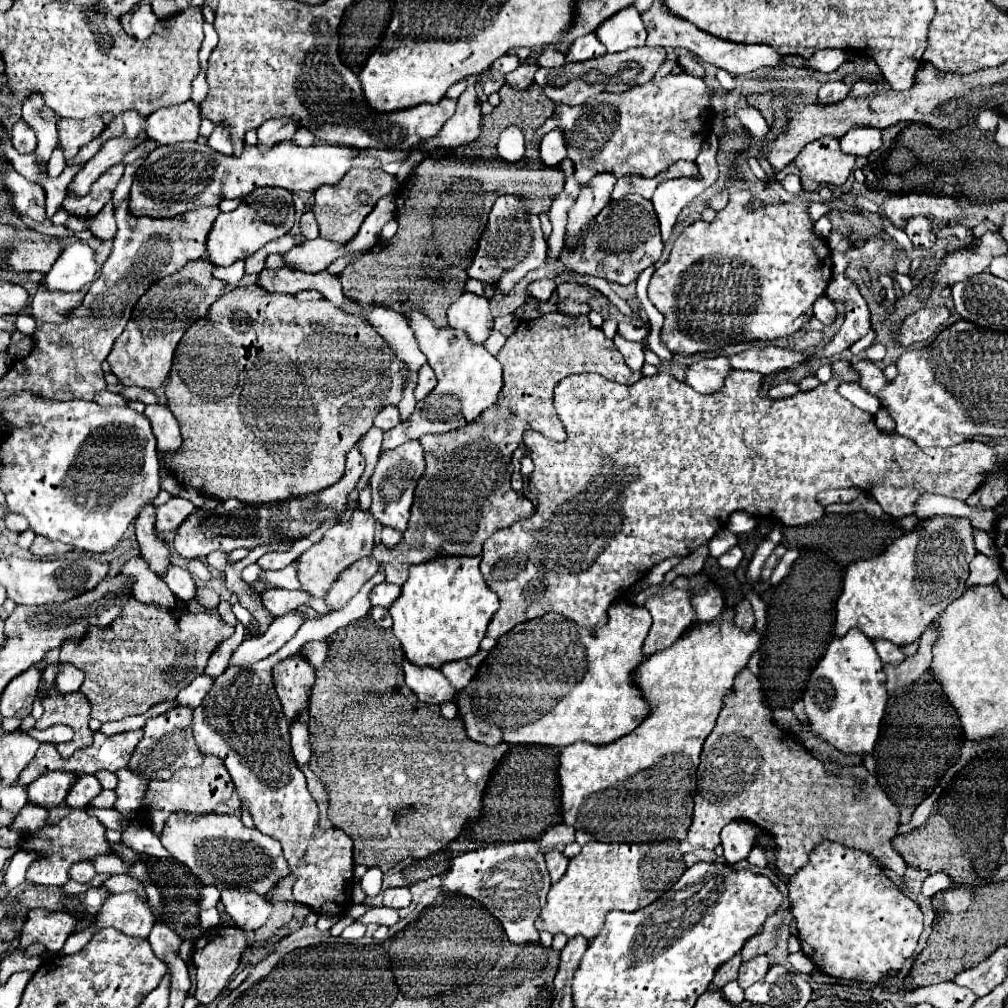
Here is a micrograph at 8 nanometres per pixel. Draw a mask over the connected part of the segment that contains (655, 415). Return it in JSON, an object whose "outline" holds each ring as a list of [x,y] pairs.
{"outline":[[[839,360],[832,364],[834,379],[828,383],[818,385],[814,391],[808,393],[798,393],[796,397],[772,401],[768,397],[762,397],[760,393],[760,373],[754,371],[740,371],[732,369],[730,377],[726,377],[726,385],[718,393],[710,395],[700,395],[694,391],[690,385],[684,381],[674,379],[668,373],[656,373],[652,377],[642,377],[632,385],[620,385],[614,381],[604,379],[602,375],[594,373],[580,373],[580,375],[570,375],[564,381],[560,381],[554,389],[554,407],[558,411],[558,419],[562,421],[568,437],[566,441],[558,443],[552,439],[546,439],[540,433],[524,433],[524,447],[530,451],[530,459],[534,461],[534,471],[530,473],[528,479],[528,489],[536,495],[538,507],[528,519],[516,521],[514,525],[506,529],[498,529],[490,539],[484,543],[482,551],[482,575],[486,579],[486,585],[498,595],[500,599],[500,609],[494,613],[490,619],[490,625],[486,629],[486,637],[498,639],[506,631],[510,631],[514,625],[542,617],[550,611],[562,613],[570,621],[578,623],[580,627],[586,629],[598,629],[606,623],[606,611],[608,605],[618,599],[618,595],[628,589],[632,583],[642,579],[646,571],[650,571],[656,563],[674,557],[674,555],[690,555],[696,547],[700,547],[704,541],[712,539],[716,531],[726,527],[730,513],[734,511],[748,511],[754,517],[770,517],[782,521],[784,525],[808,525],[824,515],[824,505],[818,505],[818,493],[826,489],[848,489],[848,487],[860,487],[868,495],[872,495],[886,513],[892,517],[906,517],[914,513],[914,503],[922,493],[936,493],[936,495],[946,495],[954,499],[966,499],[982,481],[988,471],[994,469],[996,453],[990,449],[986,443],[980,441],[964,441],[954,447],[928,447],[920,449],[914,445],[914,441],[900,437],[896,433],[880,433],[875,425],[874,416],[862,411],[854,406],[851,402],[838,393],[838,383],[856,382],[858,375],[852,371],[851,362],[848,360]]]}

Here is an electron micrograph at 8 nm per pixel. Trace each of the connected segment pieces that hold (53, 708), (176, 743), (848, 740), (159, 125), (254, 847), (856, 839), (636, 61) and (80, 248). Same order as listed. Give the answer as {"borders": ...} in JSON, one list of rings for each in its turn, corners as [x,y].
{"borders":[[[[48,689],[44,695],[44,715],[36,721],[36,729],[48,729],[56,723],[74,729],[74,741],[56,745],[62,757],[70,757],[76,749],[88,747],[92,743],[92,731],[88,729],[90,703],[78,693],[62,695],[56,689]]],[[[174,707],[172,711],[146,721],[142,729],[144,731],[142,741],[138,743],[138,749],[134,749],[134,757],[130,757],[128,769],[144,775],[146,783],[150,783],[150,781],[166,781],[182,767],[202,765],[202,753],[198,751],[192,739],[190,717],[192,717],[190,707]]],[[[850,629],[844,637],[830,641],[826,655],[810,673],[802,697],[810,727],[842,753],[870,753],[874,749],[888,701],[882,665],[872,641],[860,629]]],[[[193,101],[162,107],[148,119],[148,133],[158,145],[196,141],[201,122],[200,108]]],[[[172,813],[160,833],[160,841],[164,849],[184,863],[204,885],[216,885],[218,889],[238,887],[268,895],[268,891],[272,891],[274,885],[290,873],[280,843],[260,833],[256,827],[246,827],[236,815]]],[[[744,669],[734,679],[734,689],[726,695],[722,713],[716,719],[716,727],[704,741],[698,767],[698,789],[694,797],[694,817],[688,837],[680,841],[680,851],[688,853],[696,847],[714,849],[720,843],[718,835],[722,827],[734,819],[752,821],[776,837],[776,865],[784,875],[794,875],[802,865],[806,865],[814,845],[820,845],[828,839],[846,847],[868,851],[904,879],[906,863],[890,843],[892,837],[898,835],[898,805],[886,797],[876,775],[870,773],[862,763],[852,767],[842,767],[834,761],[824,763],[806,750],[793,735],[782,731],[772,719],[772,709],[764,703],[760,679],[750,669]]],[[[634,47],[620,53],[606,53],[602,57],[580,61],[580,63],[566,63],[562,67],[540,67],[534,75],[534,81],[544,89],[546,97],[554,103],[566,103],[566,105],[578,105],[584,103],[588,97],[610,91],[620,93],[634,85],[644,85],[654,77],[654,73],[660,69],[660,65],[666,61],[666,49],[662,47]]],[[[72,241],[46,275],[46,287],[50,291],[80,291],[96,279],[96,273],[96,251],[88,243]]]]}

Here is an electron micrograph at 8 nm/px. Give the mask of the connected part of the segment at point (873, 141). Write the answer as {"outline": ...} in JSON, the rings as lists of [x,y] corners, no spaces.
{"outline":[[[866,125],[850,129],[846,137],[840,139],[842,151],[852,153],[852,155],[870,155],[872,151],[882,147],[882,131],[880,129],[870,129]]]}

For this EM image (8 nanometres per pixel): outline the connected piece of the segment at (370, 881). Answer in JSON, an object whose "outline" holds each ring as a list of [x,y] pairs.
{"outline":[[[370,867],[364,873],[364,877],[360,879],[360,883],[362,883],[362,889],[368,895],[368,899],[376,897],[382,891],[380,889],[380,885],[382,885],[382,871],[380,871],[380,867]]]}

